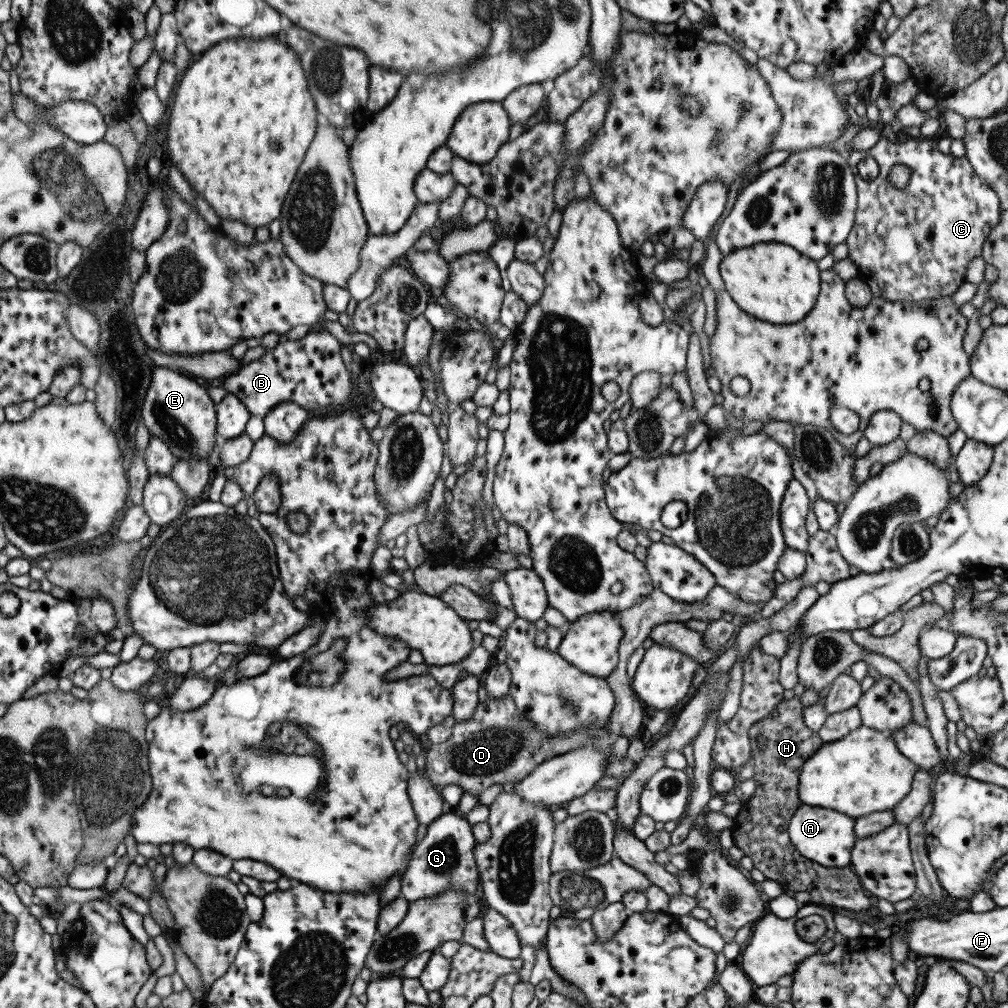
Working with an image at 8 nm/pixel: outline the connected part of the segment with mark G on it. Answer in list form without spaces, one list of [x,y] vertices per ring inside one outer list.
[[[446,809],[441,816],[426,826],[425,835],[410,852],[406,869],[400,878],[400,894],[408,903],[419,899],[431,899],[448,888],[463,890],[470,897],[478,895],[478,874],[473,858],[476,845],[465,818]]]

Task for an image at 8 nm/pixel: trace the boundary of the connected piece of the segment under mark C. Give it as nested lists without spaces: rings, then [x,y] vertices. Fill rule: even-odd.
[[[886,134],[883,138],[877,140],[876,144],[871,146],[869,150],[865,151],[851,151],[846,154],[848,166],[850,167],[853,179],[856,185],[856,210],[853,226],[846,236],[845,244],[848,248],[848,255],[857,268],[857,279],[869,286],[873,297],[879,297],[891,302],[895,301],[917,301],[922,299],[937,298],[938,296],[946,296],[953,293],[957,287],[964,282],[965,272],[968,262],[977,256],[980,256],[982,251],[982,244],[985,242],[987,235],[991,232],[991,229],[997,224],[999,220],[999,200],[995,196],[995,191],[985,182],[979,180],[970,165],[964,158],[964,155],[955,157],[951,154],[941,154],[937,149],[936,139],[927,138],[910,138],[906,142],[895,141],[890,135]],[[866,156],[871,158],[877,163],[879,167],[879,174],[874,180],[862,180],[858,176],[857,163],[864,159]],[[889,165],[903,165],[910,172],[909,181],[907,186],[903,188],[895,188],[889,183]]]

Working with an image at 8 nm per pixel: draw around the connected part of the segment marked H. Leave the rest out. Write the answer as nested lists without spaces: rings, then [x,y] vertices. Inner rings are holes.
[[[799,699],[777,704],[770,714],[752,724],[748,730],[751,741],[751,764],[756,787],[754,793],[742,803],[742,808],[733,818],[730,832],[732,844],[752,860],[766,879],[775,880],[788,894],[807,892],[809,903],[835,906],[851,912],[863,912],[869,908],[869,898],[850,865],[825,867],[801,856],[790,843],[787,827],[791,815],[802,804],[797,796],[798,776],[803,762],[823,746],[819,735],[802,719],[802,704]],[[756,738],[765,738],[765,750],[759,752],[754,745]]]

